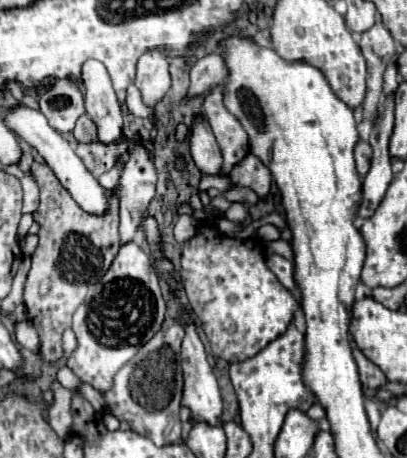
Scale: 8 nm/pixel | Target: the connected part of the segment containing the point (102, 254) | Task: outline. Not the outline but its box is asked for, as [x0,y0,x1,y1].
[25,163,119,363]

